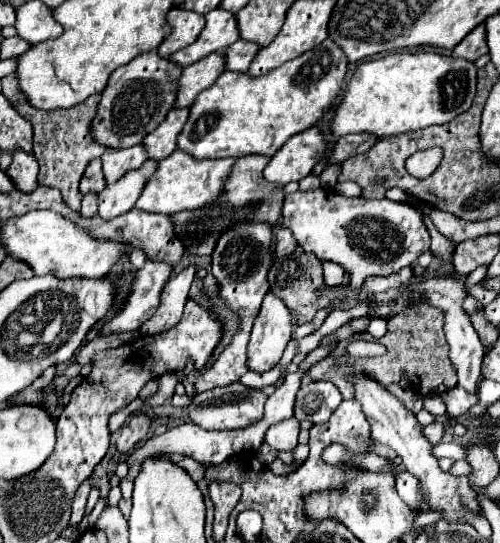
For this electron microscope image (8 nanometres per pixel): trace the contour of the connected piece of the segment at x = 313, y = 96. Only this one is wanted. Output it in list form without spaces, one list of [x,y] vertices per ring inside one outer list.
[[[330,37],[322,41],[318,47],[302,53],[292,61],[286,61],[284,65],[260,77],[250,77],[248,73],[242,71],[224,71],[212,87],[204,89],[196,97],[194,105],[190,107],[188,123],[178,137],[178,147],[194,155],[196,159],[244,157],[250,153],[274,155],[292,135],[316,125],[322,119],[322,115],[326,115],[332,109],[342,89],[346,73],[348,73],[348,59],[344,51]]]

